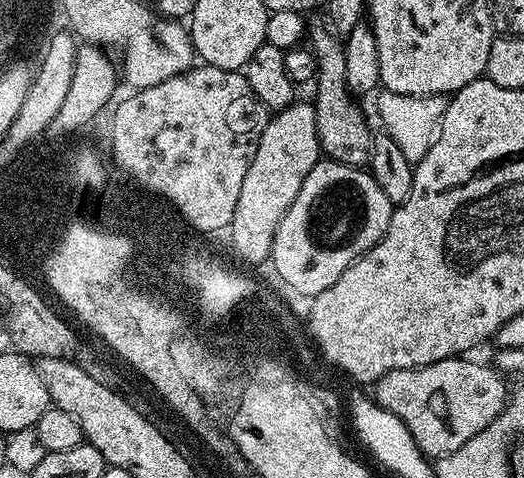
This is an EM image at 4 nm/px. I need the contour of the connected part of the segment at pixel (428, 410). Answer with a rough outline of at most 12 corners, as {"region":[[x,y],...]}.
{"region":[[469,358],[391,370],[371,396],[426,458],[505,408],[506,377]]}

